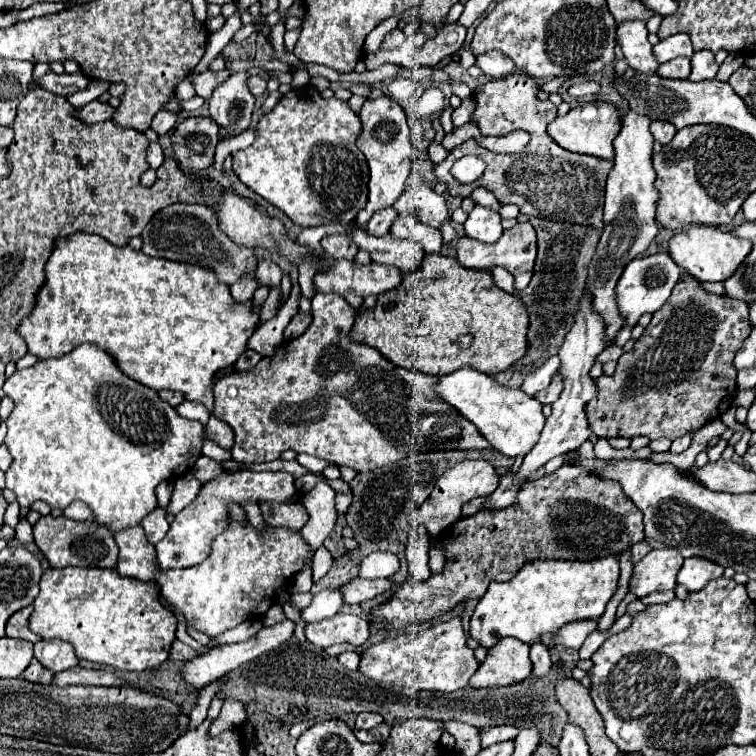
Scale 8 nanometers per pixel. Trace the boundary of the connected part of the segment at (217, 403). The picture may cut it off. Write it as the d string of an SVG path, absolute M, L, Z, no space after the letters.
M316 294L312 298L312 324L308 326L308 330L302 336L290 340L288 344L282 344L282 348L276 352L276 356L272 360L270 358L262 358L256 364L256 368L250 370L248 374L232 372L232 374L226 374L224 378L220 378L214 384L214 410L212 410L212 416L220 418L222 422L226 422L234 430L232 460L236 460L240 464L270 462L270 460L280 458L280 454L284 450L296 450L296 452L306 452L306 454L312 454L316 458L334 462L338 466L348 464L350 468L354 468L358 472L364 472L364 470L374 470L374 468L398 462L412 448L414 450L486 450L486 448L492 448L490 442L478 432L478 428L470 420L466 420L458 410L454 410L452 406L448 406L440 398L432 398L432 400L426 398L426 396L436 396L436 394L432 394L432 382L436 382L436 376L428 376L428 374L424 376L422 372L410 372L408 368L398 368L392 362L388 362L376 348L372 348L372 346L368 346L364 342L354 342L350 338L350 330L354 326L354 318L358 316L356 312L358 310L350 308L350 304L338 294Z

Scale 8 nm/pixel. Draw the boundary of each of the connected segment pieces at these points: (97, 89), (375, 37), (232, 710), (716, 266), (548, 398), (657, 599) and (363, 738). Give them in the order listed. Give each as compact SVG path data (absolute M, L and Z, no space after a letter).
M92 80L84 90L80 90L78 94L72 94L72 96L66 96L66 100L72 104L72 106L84 106L92 100L96 100L100 94L104 94L108 90L108 82L102 82L102 80Z
M406 13L392 16L384 20L376 28L374 28L374 30L372 30L372 32L370 32L370 34L365 39L365 52L378 52L380 50L380 44L382 44L384 36L388 34L388 32L392 31L393 28L397 28L400 18L405 15Z
M226 698L220 712L220 718L212 726L212 734L218 734L220 730L232 728L232 726L242 726L246 722L246 706L238 698Z
M702 224L688 228L688 232L674 234L670 240L670 248L668 248L672 260L682 270L688 270L688 274L692 274L700 282L724 282L724 280L728 280L738 270L738 266L746 260L750 250L752 250L752 242L738 238L738 236L732 236L730 232L722 232L716 226L702 226Z
M558 370L558 372L554 374L554 378L552 378L552 384L550 384L546 390L542 390L540 394L536 394L534 398L536 398L538 402L542 402L542 404L554 404L554 402L558 400L558 396L560 396L562 388L564 388L564 380L562 380L562 374L560 374L560 370Z
M673 590L662 591L662 592L653 592L648 596L645 596L641 599L642 603L648 605L659 604L659 603L666 603L675 598L675 593Z
M382 722L374 730L358 730L358 728L354 728L352 732L360 742L384 742L388 738L388 734L390 734L390 724Z

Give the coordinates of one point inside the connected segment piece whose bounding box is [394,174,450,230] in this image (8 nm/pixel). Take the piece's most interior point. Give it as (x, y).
(418, 197)

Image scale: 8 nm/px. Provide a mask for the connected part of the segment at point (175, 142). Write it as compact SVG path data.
M186 118L172 132L172 148L184 172L210 166L216 144L218 126L210 118Z

